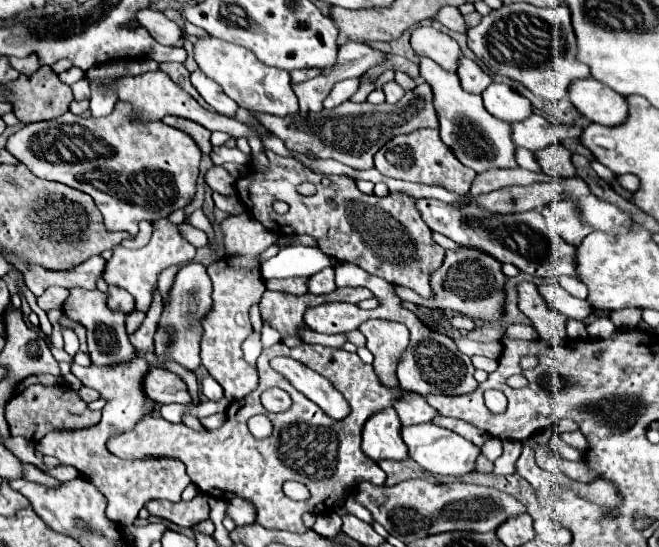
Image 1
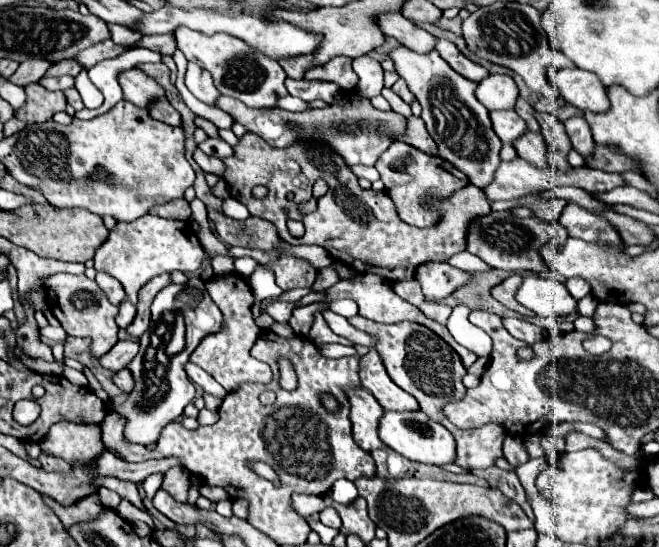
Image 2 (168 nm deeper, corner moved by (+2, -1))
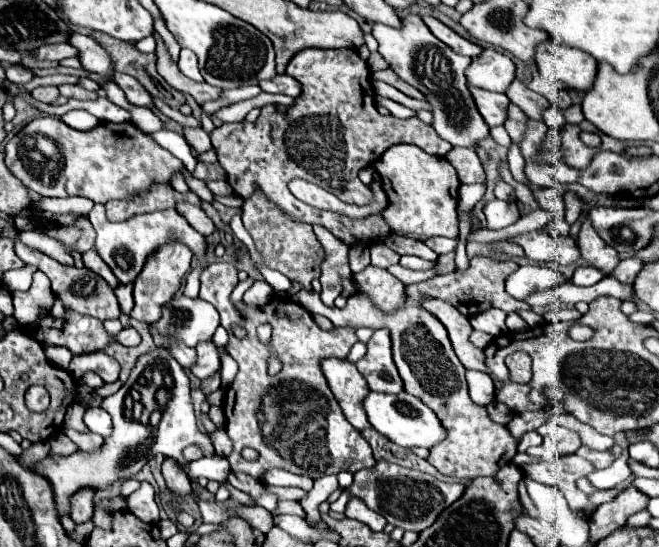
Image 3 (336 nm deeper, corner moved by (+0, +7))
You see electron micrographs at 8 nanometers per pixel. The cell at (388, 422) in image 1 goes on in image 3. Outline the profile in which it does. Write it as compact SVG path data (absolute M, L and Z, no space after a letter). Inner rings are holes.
M328 358L322 362L322 372L346 420L360 432L370 428L370 422L366 422L366 412L362 410L362 398L366 398L370 388L366 386L366 380L356 370L356 366L348 360Z

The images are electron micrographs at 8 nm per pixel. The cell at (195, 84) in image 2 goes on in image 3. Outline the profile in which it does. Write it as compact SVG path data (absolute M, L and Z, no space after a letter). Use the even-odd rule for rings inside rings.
M182 50L180 52L180 62L178 68L182 70L182 74L186 74L188 78L192 78L194 82L204 82L200 70L198 70L198 58L194 58L194 54L190 50Z

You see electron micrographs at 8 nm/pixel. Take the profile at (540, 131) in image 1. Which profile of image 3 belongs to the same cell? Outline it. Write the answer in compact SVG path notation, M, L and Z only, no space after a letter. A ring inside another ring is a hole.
M470 88L470 92L488 126L502 126L506 122L506 106L508 106L506 94L496 94L480 88Z

